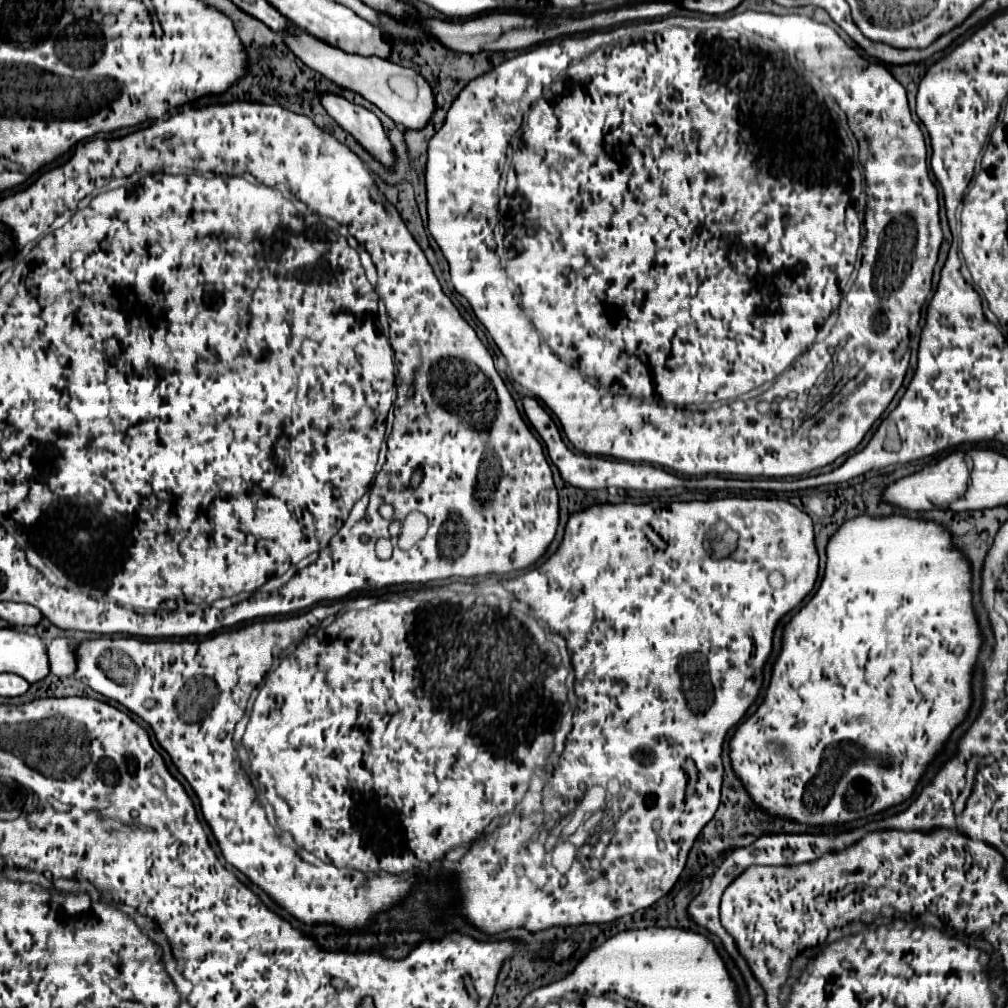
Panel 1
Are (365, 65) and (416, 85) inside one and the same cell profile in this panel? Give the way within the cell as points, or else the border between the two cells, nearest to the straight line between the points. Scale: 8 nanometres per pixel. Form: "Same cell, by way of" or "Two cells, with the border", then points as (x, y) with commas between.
Same cell, by way of (392, 71)

